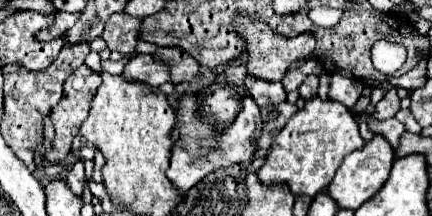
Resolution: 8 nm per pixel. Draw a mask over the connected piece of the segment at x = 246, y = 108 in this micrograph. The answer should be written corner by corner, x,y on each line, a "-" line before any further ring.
194,94
182,96
182,100
176,108
176,114
180,120
180,140
176,142
176,146
172,150
170,168
166,170
166,176
174,184
174,188
178,188
178,194
182,200
184,200
186,192
200,182
202,176
206,176
218,168
228,168
232,164
244,164
244,162
254,160
254,152
258,150
258,138
262,136
262,116
260,116
258,104
250,96
242,98
240,114
228,128
220,130
218,134
210,126
210,120
198,114

